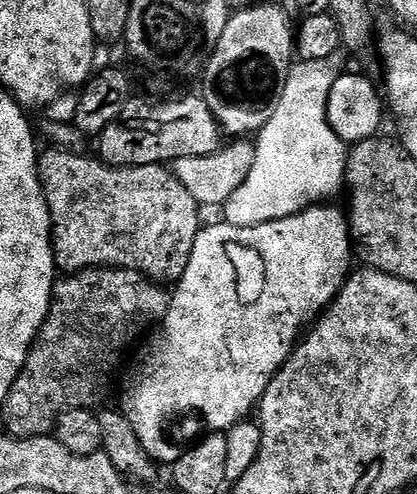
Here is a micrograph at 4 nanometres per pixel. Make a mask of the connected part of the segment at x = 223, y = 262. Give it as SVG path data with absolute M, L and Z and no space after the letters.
M331 203L313 205L293 217L260 225L218 224L200 228L193 255L189 255L189 267L177 278L179 286L170 294L163 320L138 346L139 354L123 389L121 412L141 439L141 447L160 466L175 464L171 447L163 442L163 421L183 409L203 409L207 421L211 421L211 431L226 431L239 424L263 400L269 383L291 358L305 326L334 301L353 269L346 212L334 209Z

